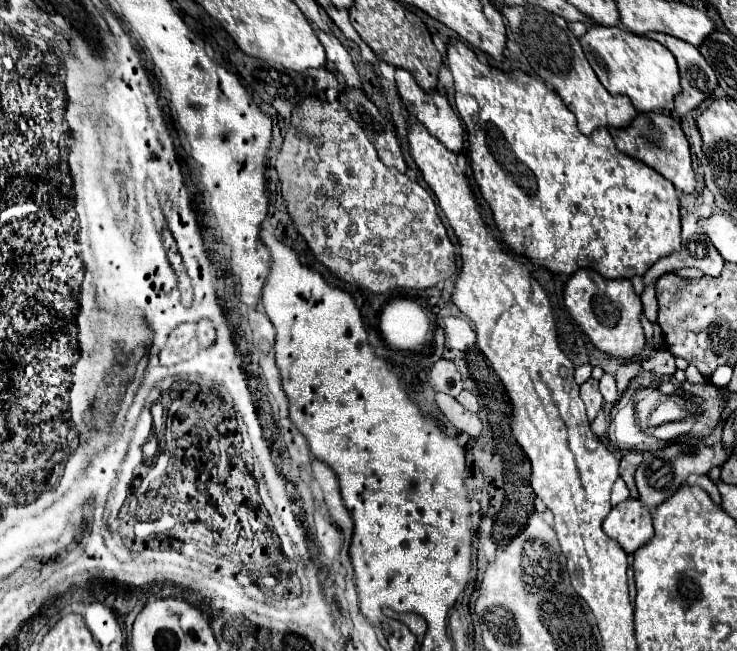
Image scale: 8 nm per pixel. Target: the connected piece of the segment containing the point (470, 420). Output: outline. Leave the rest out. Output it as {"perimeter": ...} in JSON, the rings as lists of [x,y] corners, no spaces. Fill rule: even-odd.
{"perimeter":[[[436,393],[436,403],[440,407],[440,411],[448,417],[448,421],[460,431],[466,433],[470,437],[480,437],[482,433],[482,423],[480,417],[476,413],[470,413],[468,409],[464,409],[454,397],[446,395],[446,393]]]}

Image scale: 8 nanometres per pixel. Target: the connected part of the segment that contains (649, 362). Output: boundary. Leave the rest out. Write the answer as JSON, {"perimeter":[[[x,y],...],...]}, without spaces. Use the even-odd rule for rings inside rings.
{"perimeter":[[[666,349],[654,351],[648,359],[640,361],[640,365],[642,365],[642,369],[652,371],[652,373],[656,373],[656,375],[674,375],[674,371],[676,371],[674,357],[672,357]]]}

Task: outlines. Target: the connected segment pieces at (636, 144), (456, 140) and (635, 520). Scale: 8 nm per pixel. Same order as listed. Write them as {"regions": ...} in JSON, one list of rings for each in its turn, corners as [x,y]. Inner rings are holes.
{"regions":[[[[640,113],[636,117],[636,121],[630,123],[630,127],[626,127],[622,131],[610,129],[610,133],[616,141],[616,147],[622,153],[650,165],[662,177],[672,181],[680,193],[694,193],[696,173],[692,169],[690,145],[688,145],[688,139],[686,139],[686,135],[676,119],[672,119],[670,115],[664,115],[664,113]]],[[[396,69],[396,87],[402,99],[402,105],[408,113],[422,123],[432,137],[436,137],[450,151],[460,153],[464,143],[464,129],[458,115],[452,111],[446,95],[434,91],[424,93],[414,77],[408,71]]],[[[638,499],[622,501],[606,517],[604,533],[618,541],[626,553],[634,553],[654,535],[652,511]]]]}

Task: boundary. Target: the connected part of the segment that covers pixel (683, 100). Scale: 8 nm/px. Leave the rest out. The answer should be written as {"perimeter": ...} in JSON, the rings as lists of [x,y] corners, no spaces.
{"perimeter":[[[646,33],[646,37],[662,43],[666,49],[672,51],[672,55],[678,61],[680,67],[680,79],[682,79],[682,91],[674,99],[676,113],[686,117],[690,111],[694,111],[706,97],[712,95],[716,89],[716,75],[712,67],[706,63],[702,53],[672,35],[662,35],[662,33]]]}

